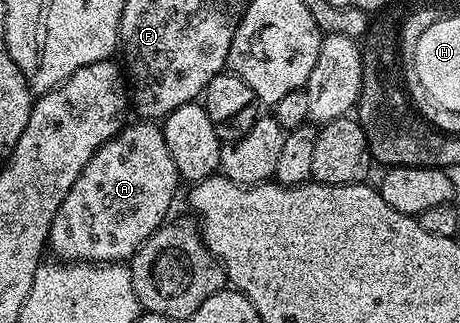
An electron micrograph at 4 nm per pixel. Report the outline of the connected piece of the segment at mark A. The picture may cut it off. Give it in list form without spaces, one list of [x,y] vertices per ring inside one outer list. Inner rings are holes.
[[[138,119],[133,123],[127,124],[119,131],[117,137],[113,137],[111,141],[105,143],[96,150],[92,155],[92,159],[88,159],[88,163],[84,167],[84,171],[80,175],[80,179],[76,179],[76,183],[72,183],[72,191],[68,191],[68,195],[64,195],[64,203],[60,203],[60,207],[56,211],[56,215],[52,219],[50,227],[50,240],[48,242],[49,252],[54,252],[59,262],[62,263],[126,263],[134,256],[135,251],[148,240],[155,231],[167,220],[166,212],[170,209],[170,204],[174,201],[174,196],[178,193],[178,185],[180,186],[180,178],[176,171],[176,163],[172,163],[172,155],[168,151],[168,143],[164,143],[164,135],[162,134],[161,124],[155,123],[150,119]]]

